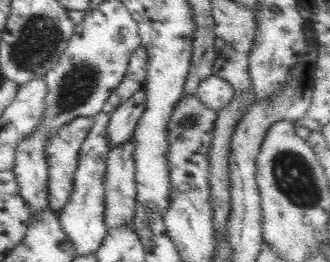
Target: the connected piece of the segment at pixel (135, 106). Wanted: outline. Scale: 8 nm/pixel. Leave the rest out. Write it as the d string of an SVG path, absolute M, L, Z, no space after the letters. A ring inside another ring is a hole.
M143 87L110 114L107 124L110 148L116 148L132 138L137 122L145 110L145 100L145 87Z

